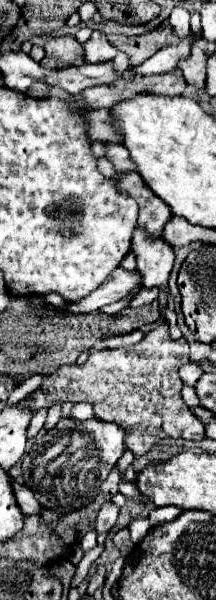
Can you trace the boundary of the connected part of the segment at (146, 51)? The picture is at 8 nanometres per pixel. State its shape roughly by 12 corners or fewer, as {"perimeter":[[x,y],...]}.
{"perimeter":[[167,22],[139,36],[109,34],[109,42],[143,64],[163,46],[177,42]]}

